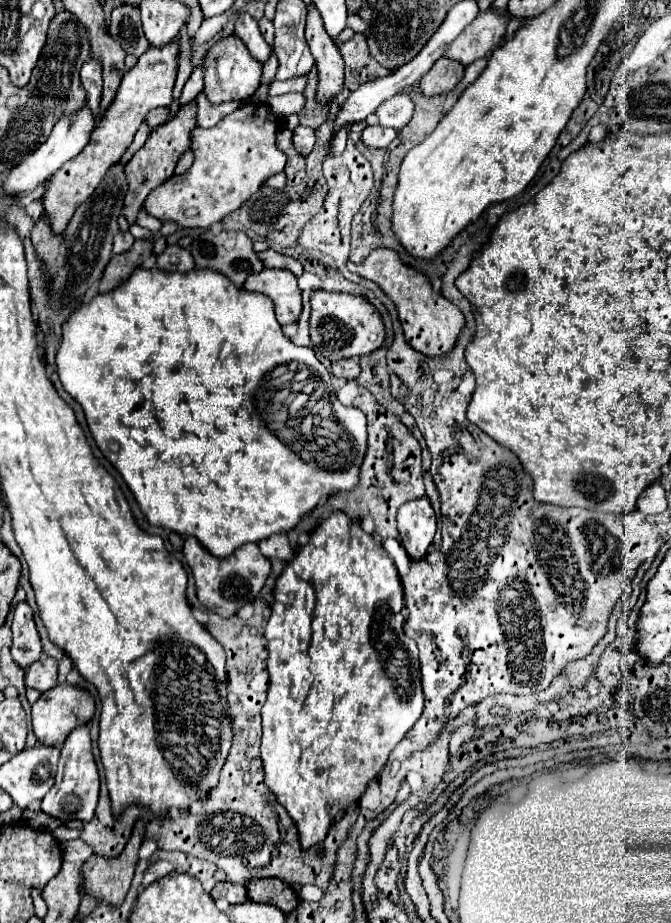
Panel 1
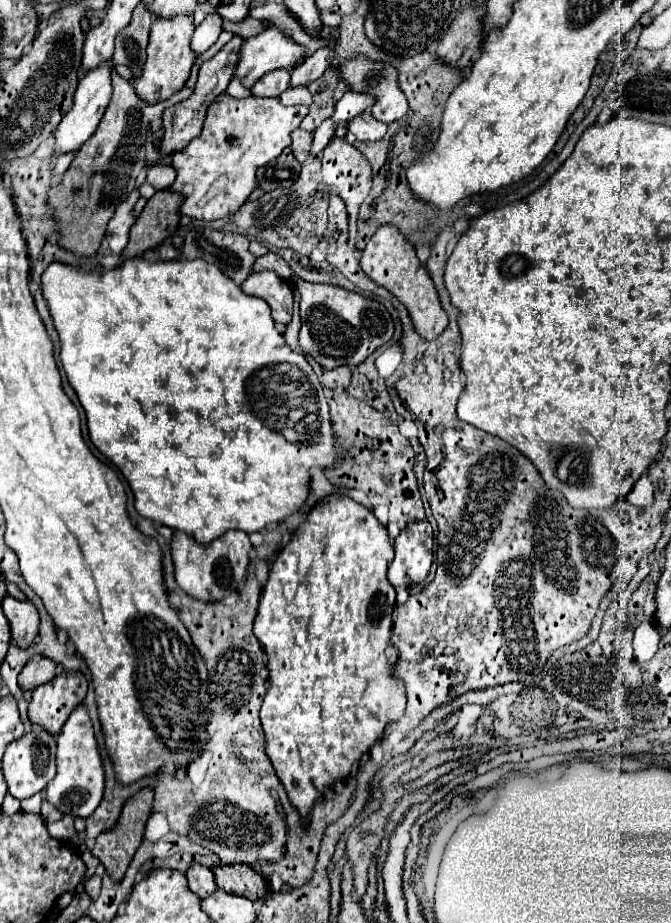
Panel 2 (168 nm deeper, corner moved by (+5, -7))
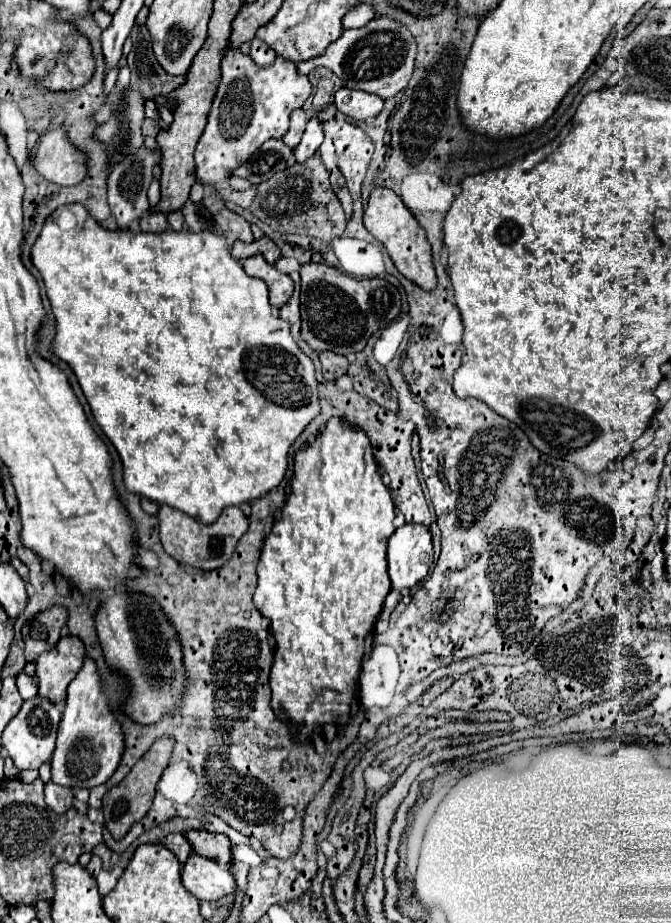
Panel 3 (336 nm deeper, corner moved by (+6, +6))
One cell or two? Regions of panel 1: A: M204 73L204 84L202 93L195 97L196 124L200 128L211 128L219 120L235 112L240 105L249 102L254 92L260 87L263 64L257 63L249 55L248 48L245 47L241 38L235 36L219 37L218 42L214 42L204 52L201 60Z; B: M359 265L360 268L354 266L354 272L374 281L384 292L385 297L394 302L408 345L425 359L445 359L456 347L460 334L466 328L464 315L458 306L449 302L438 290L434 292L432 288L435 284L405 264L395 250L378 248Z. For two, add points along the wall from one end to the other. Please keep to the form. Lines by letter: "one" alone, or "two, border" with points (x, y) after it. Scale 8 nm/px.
A: two, border (202, 92), (214, 105), (232, 100), (238, 101), (241, 104)
B: one

